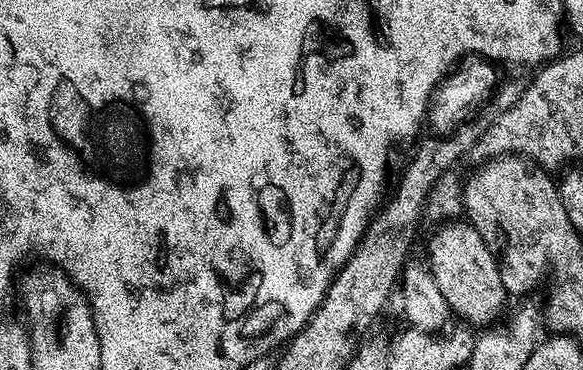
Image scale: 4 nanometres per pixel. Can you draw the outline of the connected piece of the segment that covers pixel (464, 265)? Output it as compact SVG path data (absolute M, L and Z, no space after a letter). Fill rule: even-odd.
M449 220L438 226L441 227L429 238L427 265L435 284L439 284L439 292L443 292L443 300L447 300L450 311L470 327L492 327L506 313L507 299L497 256L467 220Z

